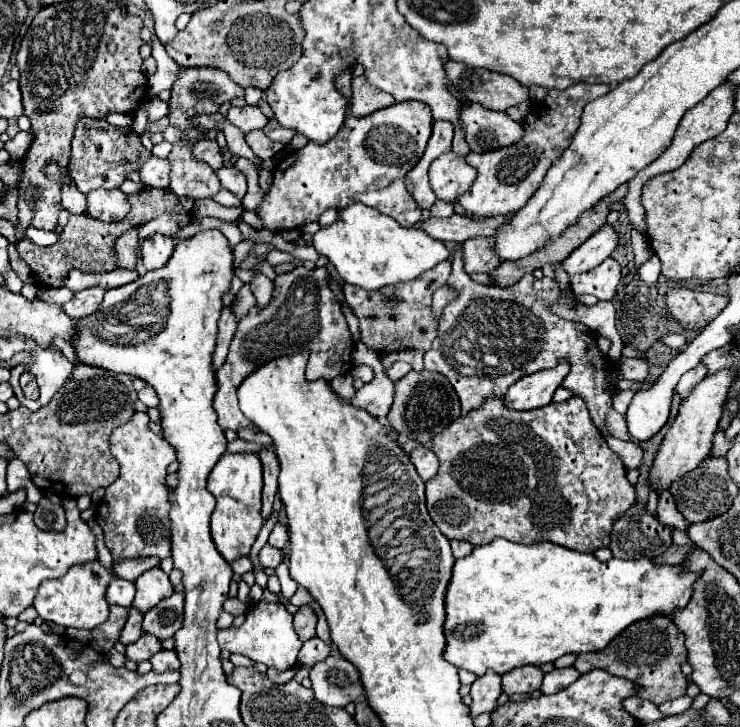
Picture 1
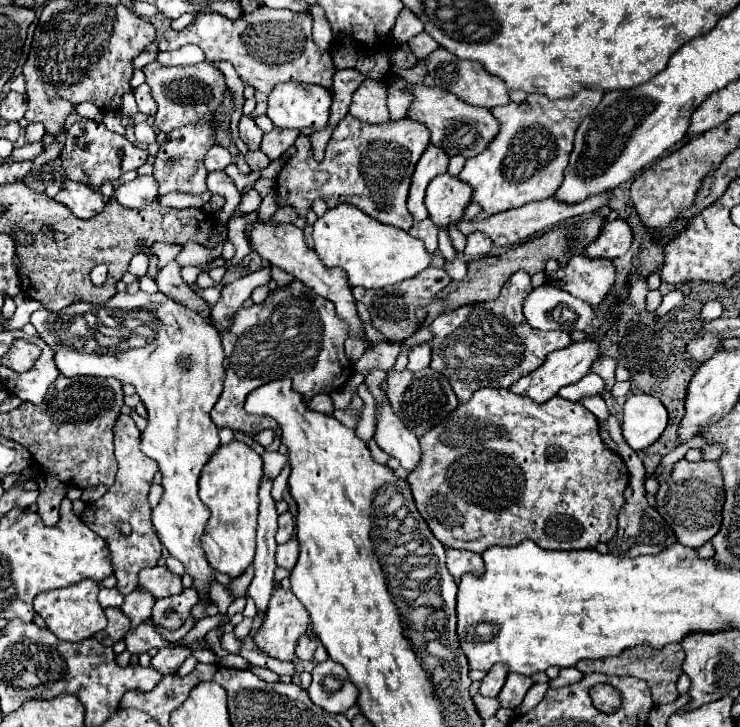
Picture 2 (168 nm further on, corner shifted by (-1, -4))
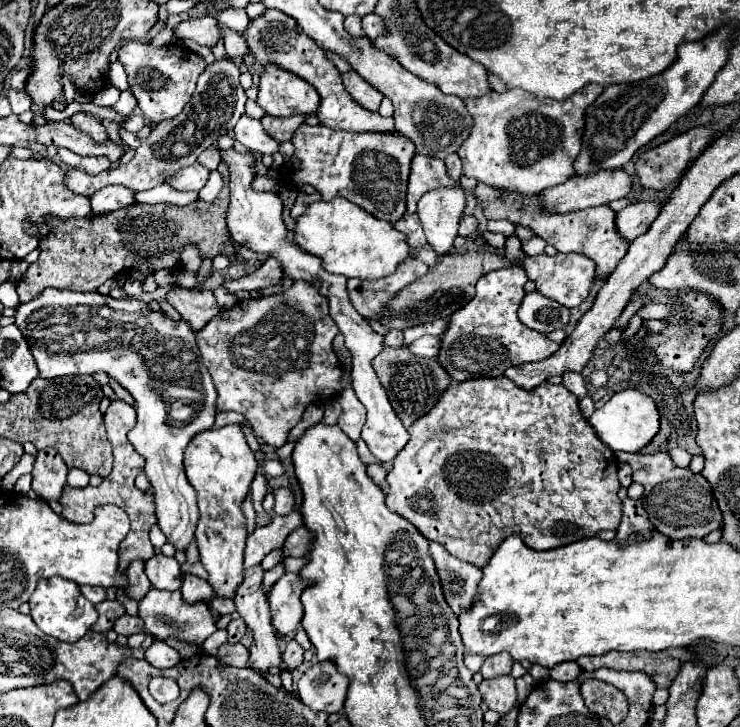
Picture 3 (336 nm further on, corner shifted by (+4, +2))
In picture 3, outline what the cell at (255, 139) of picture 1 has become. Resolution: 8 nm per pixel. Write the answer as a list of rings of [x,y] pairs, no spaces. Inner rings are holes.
[[[265,116],[261,120],[263,128],[267,134],[271,134],[271,138],[275,138],[277,142],[285,142],[293,136],[293,132],[303,124],[305,116],[289,116],[289,118],[275,118],[275,116]]]

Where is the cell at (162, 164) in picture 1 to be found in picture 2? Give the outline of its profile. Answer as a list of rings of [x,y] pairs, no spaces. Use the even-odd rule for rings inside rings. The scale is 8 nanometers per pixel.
[[[138,176],[132,182],[120,184],[114,188],[114,200],[124,208],[144,208],[158,196],[158,184],[154,176]]]

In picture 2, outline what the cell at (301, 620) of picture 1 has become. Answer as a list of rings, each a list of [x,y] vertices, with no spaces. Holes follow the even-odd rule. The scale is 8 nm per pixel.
[[[308,634],[300,636],[298,638],[298,644],[296,644],[296,656],[300,660],[312,660],[312,654],[316,650],[316,644],[318,644],[318,638],[316,636],[314,638],[310,638]]]

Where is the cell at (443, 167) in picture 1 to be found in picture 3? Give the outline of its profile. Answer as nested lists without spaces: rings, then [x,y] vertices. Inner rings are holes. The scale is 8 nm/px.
[[[461,186],[429,190],[417,202],[417,214],[423,224],[427,242],[437,254],[447,254],[453,248],[463,210],[465,190]]]

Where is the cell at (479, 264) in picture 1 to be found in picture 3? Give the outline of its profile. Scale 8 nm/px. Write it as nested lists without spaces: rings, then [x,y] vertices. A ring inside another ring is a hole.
[[[463,216],[461,222],[459,222],[459,236],[469,238],[469,236],[475,236],[475,234],[477,234],[477,220],[475,220],[475,216]]]

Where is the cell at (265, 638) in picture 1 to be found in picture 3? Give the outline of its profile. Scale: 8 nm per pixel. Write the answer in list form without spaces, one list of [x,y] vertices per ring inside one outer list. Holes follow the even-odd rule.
[[[283,574],[269,592],[271,606],[271,624],[281,636],[289,636],[301,626],[303,606],[301,606],[301,590],[307,582],[299,580],[297,574]]]

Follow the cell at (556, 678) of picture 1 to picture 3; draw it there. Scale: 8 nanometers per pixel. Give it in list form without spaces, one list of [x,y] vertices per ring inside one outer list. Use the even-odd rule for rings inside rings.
[[[561,662],[551,668],[551,678],[553,680],[575,680],[579,676],[581,668],[577,662]]]

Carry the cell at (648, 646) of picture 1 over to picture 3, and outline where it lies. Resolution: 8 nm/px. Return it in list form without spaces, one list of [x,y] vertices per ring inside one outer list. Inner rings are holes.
[[[667,648],[655,654],[647,652],[609,652],[603,656],[581,656],[577,664],[591,672],[597,668],[613,670],[637,670],[651,676],[657,688],[669,688],[679,672],[679,666],[693,660],[693,654],[683,648]]]

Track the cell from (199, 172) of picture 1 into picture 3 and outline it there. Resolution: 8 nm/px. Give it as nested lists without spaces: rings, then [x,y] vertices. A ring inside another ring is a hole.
[[[229,60],[213,62],[199,76],[195,94],[183,112],[171,120],[159,122],[127,164],[121,164],[115,170],[105,170],[99,176],[89,176],[87,172],[73,168],[67,172],[67,186],[83,196],[93,196],[109,184],[125,184],[135,192],[155,188],[157,184],[163,184],[165,178],[175,176],[181,168],[191,166],[207,146],[215,144],[219,136],[235,128],[237,120],[245,114],[245,102],[247,96],[239,84],[239,68]]]

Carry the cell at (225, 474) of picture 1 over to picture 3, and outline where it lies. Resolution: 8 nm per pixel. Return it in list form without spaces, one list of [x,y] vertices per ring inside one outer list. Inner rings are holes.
[[[227,424],[221,430],[197,434],[185,450],[185,472],[189,484],[197,490],[201,520],[195,532],[201,564],[209,572],[209,584],[215,596],[233,598],[243,580],[243,550],[247,540],[247,520],[241,510],[249,494],[259,464],[245,442],[239,424]]]

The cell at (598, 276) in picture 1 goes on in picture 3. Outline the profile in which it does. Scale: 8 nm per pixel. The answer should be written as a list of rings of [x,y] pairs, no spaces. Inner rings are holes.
[[[515,236],[507,238],[505,254],[507,258],[523,258],[523,270],[527,272],[527,278],[535,282],[537,290],[547,294],[547,298],[561,302],[567,308],[579,306],[589,296],[589,290],[595,282],[595,262],[591,262],[591,258],[587,258],[585,254],[571,252],[571,254],[557,254],[557,256],[547,256],[547,254],[525,256],[521,252],[521,242]]]

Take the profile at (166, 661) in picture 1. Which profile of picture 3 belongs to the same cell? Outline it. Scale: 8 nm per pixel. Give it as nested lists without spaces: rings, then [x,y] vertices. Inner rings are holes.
[[[155,640],[147,650],[145,650],[145,660],[155,666],[155,668],[171,668],[175,666],[181,658],[179,652],[175,648],[171,648],[169,644]]]

